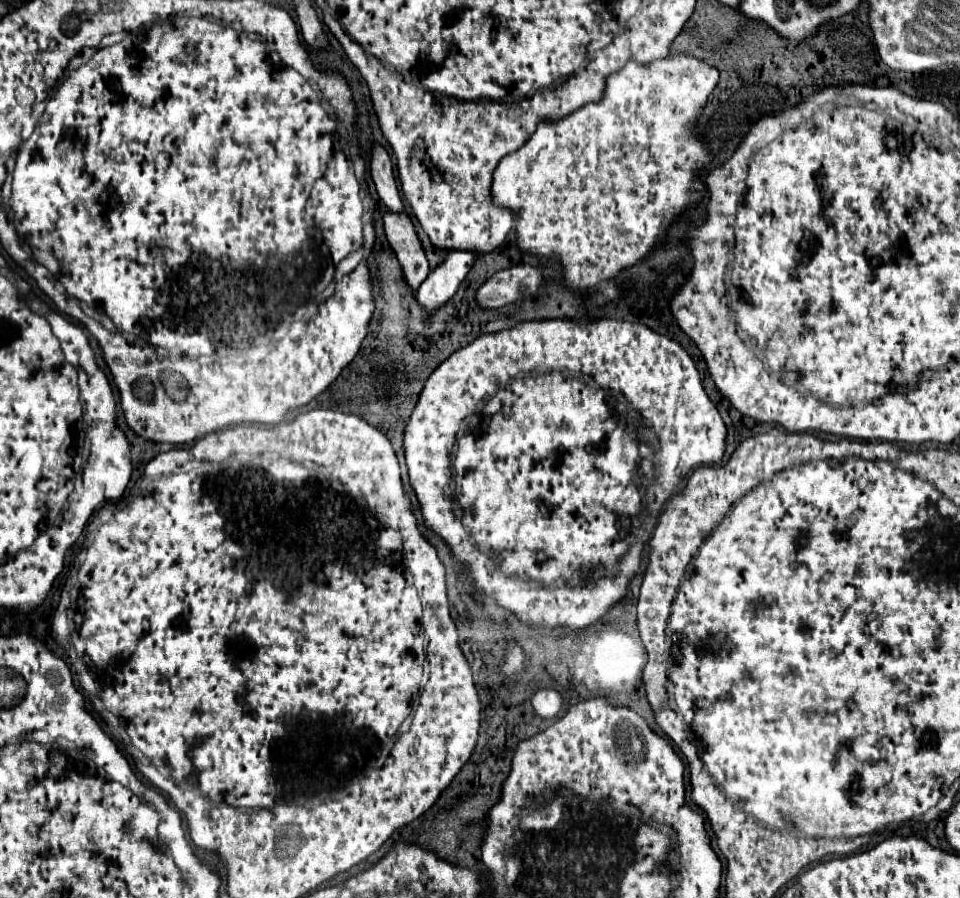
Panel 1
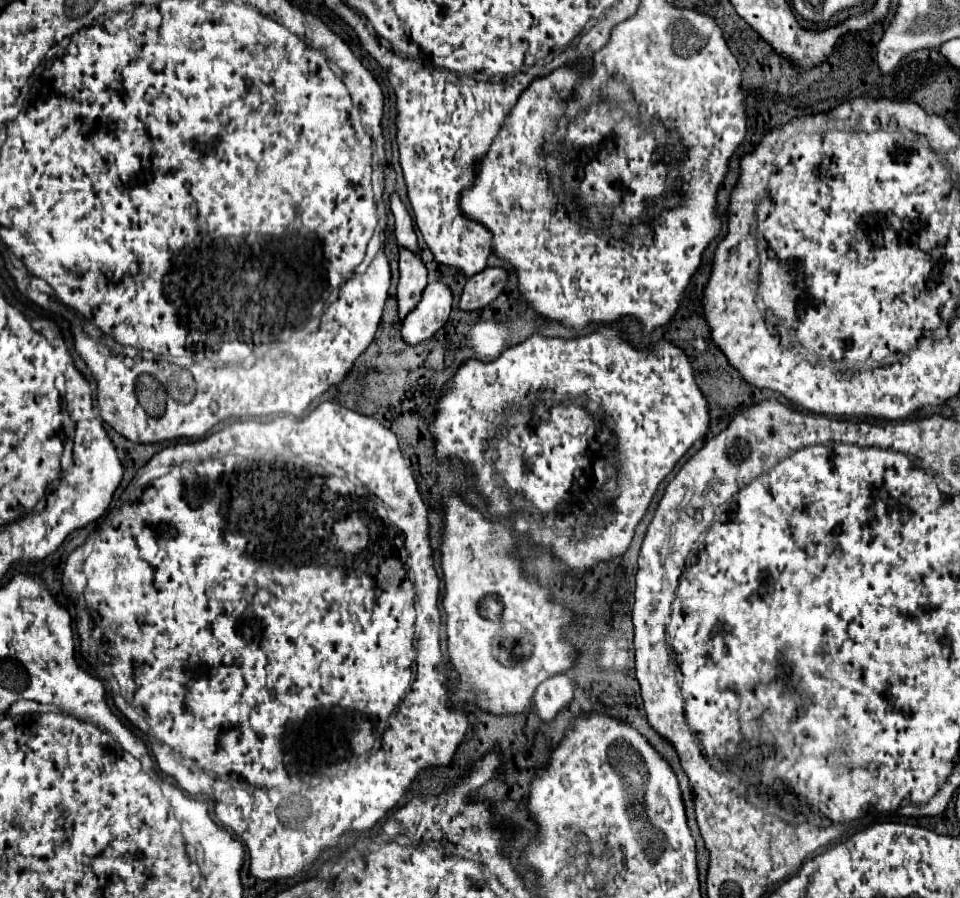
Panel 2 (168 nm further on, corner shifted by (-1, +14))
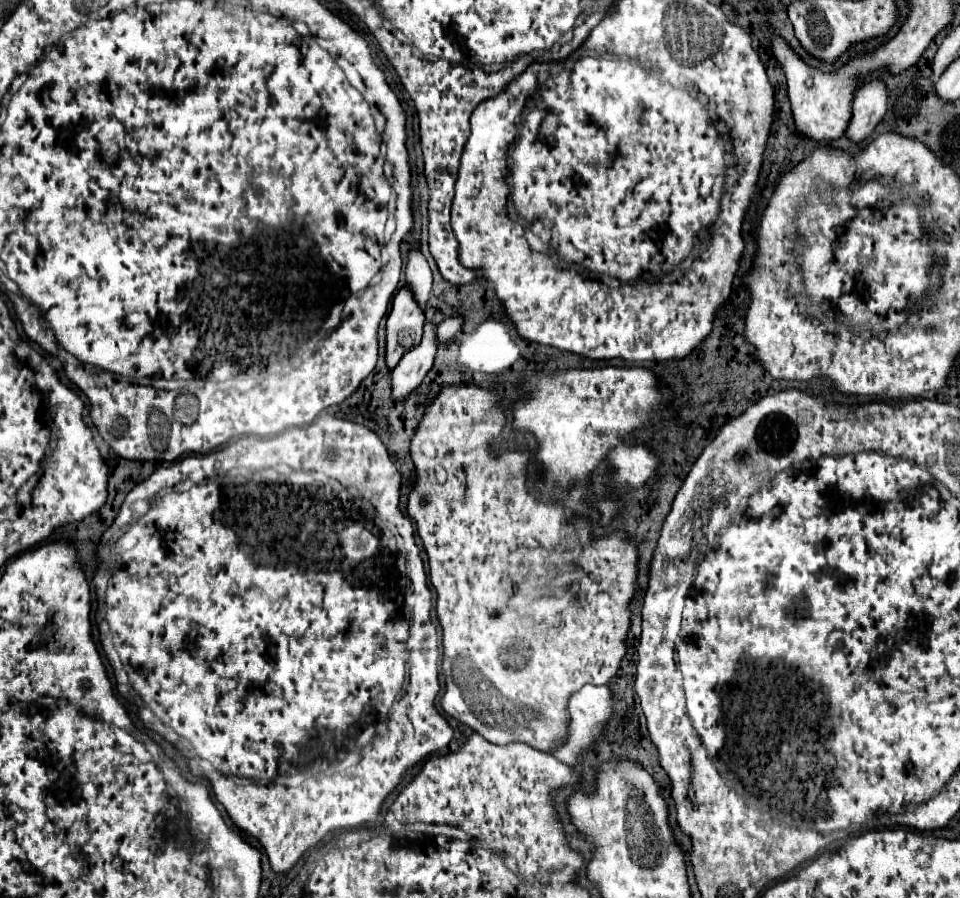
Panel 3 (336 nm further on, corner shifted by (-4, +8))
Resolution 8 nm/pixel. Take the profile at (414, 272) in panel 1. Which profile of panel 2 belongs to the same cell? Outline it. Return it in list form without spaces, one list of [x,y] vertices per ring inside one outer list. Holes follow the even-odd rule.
[[[400,248],[400,282],[398,282],[398,290],[396,290],[400,322],[420,302],[426,282],[428,282],[428,272],[426,272],[426,266],[422,264],[420,256],[414,256],[406,248]]]

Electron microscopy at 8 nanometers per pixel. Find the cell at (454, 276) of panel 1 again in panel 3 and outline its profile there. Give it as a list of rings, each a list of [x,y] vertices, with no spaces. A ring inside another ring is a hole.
[[[425,320],[421,344],[411,348],[407,354],[403,354],[399,364],[393,368],[391,382],[393,382],[395,398],[403,398],[409,392],[413,392],[423,382],[425,374],[431,370],[433,360],[435,360],[435,352],[439,346],[437,326],[439,324],[433,320]]]

